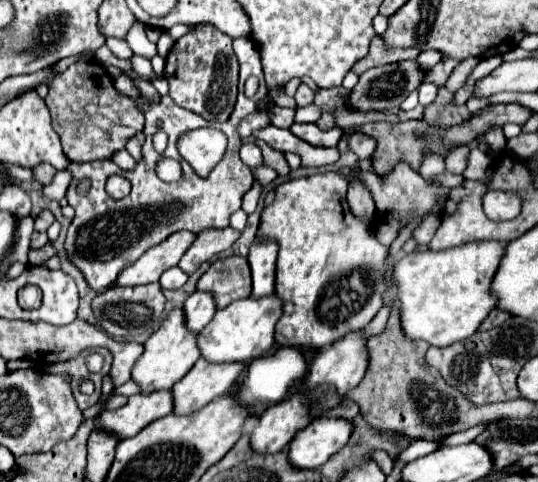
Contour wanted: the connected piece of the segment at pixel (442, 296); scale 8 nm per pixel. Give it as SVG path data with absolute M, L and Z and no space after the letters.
M478 240L436 252L418 250L404 256L394 266L404 334L412 340L426 340L432 346L450 346L472 336L496 306L490 284L502 256L504 244L494 240Z

